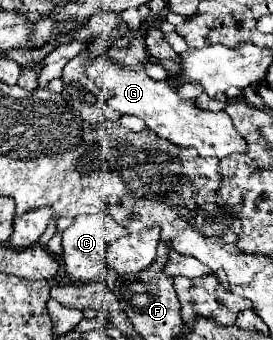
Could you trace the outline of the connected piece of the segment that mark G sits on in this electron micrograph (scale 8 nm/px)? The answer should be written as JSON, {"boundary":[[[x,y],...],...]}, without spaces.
{"boundary":[[[97,58],[87,66],[85,74],[95,80],[95,84],[111,94],[109,104],[121,114],[133,114],[145,120],[145,124],[159,136],[175,142],[179,146],[195,146],[199,156],[211,156],[223,160],[231,154],[243,154],[247,144],[243,136],[233,130],[231,118],[225,112],[205,112],[193,104],[173,98],[173,84],[169,80],[157,82],[145,74],[145,70],[127,70],[119,64],[111,64],[105,58]]]}

